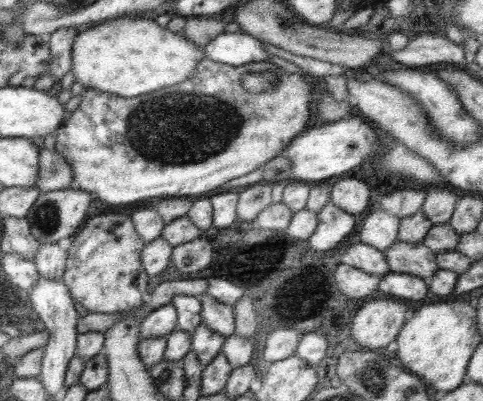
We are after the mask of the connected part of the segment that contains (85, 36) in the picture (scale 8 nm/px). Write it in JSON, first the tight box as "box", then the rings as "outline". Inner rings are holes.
{"box":[72,16,204,98],"outline":[[[121,16],[105,20],[97,26],[94,24],[75,37],[75,42],[72,44],[72,71],[74,80],[80,82],[85,88],[91,87],[131,98],[185,82],[196,73],[196,66],[204,57],[204,47],[186,39],[183,30],[172,32],[167,29],[167,26],[160,26],[152,19]]]}

